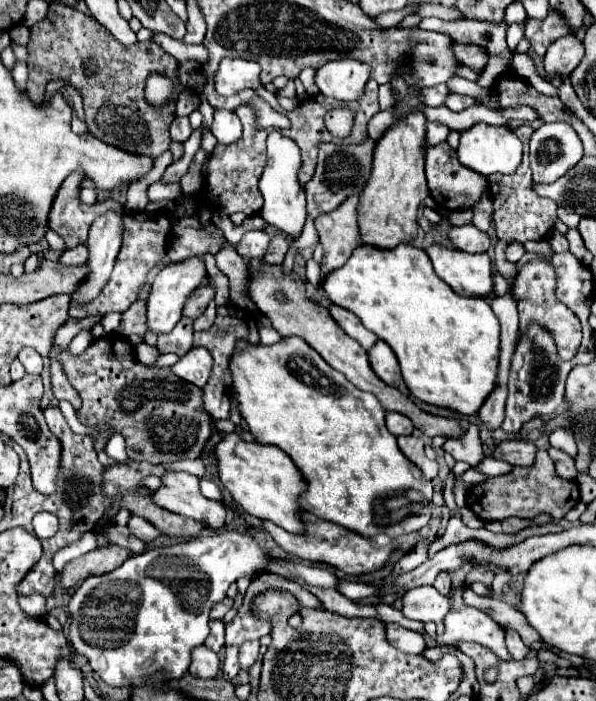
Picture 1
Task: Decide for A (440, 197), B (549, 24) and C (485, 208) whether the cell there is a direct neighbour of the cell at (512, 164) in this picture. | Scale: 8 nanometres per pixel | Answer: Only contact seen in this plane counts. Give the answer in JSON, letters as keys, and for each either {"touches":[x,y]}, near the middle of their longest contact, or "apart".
{"A":{"touches":[469,168]},"B":"apart","C":"apart"}

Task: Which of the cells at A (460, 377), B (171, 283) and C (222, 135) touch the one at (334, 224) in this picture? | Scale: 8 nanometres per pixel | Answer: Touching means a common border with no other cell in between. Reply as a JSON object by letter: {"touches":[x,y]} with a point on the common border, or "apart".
{"A":{"touches":[342,266]},"B":"apart","C":"apart"}

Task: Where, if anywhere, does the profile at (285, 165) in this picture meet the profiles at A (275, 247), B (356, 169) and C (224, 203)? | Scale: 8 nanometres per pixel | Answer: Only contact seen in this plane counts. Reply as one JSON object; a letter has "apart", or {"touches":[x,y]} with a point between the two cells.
{"A":{"touches":[285,234]},"B":{"touches":[305,200]},"C":{"touches":[262,172]}}

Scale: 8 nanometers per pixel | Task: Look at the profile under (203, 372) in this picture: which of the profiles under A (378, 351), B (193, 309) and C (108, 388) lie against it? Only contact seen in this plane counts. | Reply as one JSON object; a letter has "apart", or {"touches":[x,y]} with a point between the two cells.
{"A":"apart","B":"apart","C":{"touches":[183,379]}}

